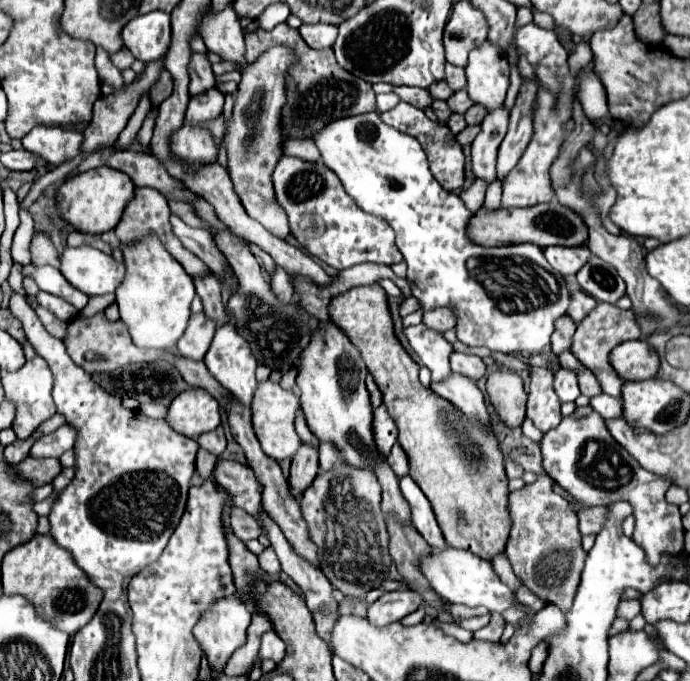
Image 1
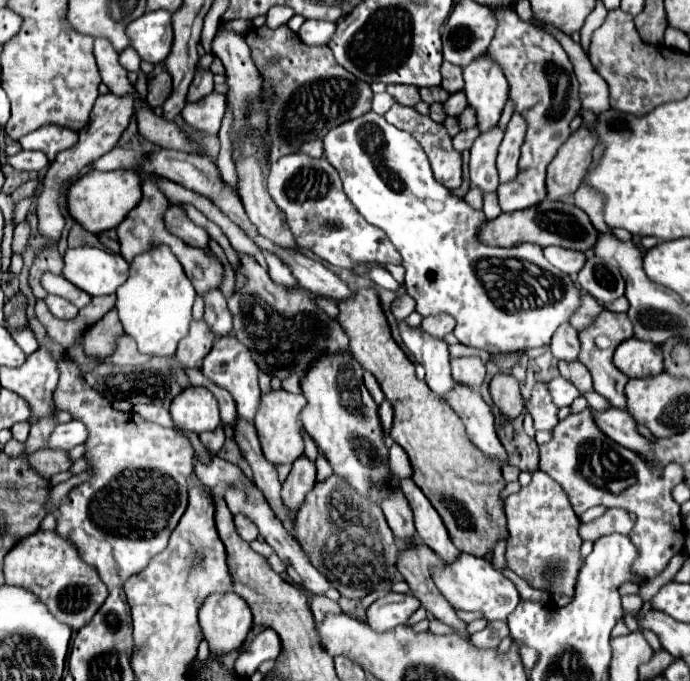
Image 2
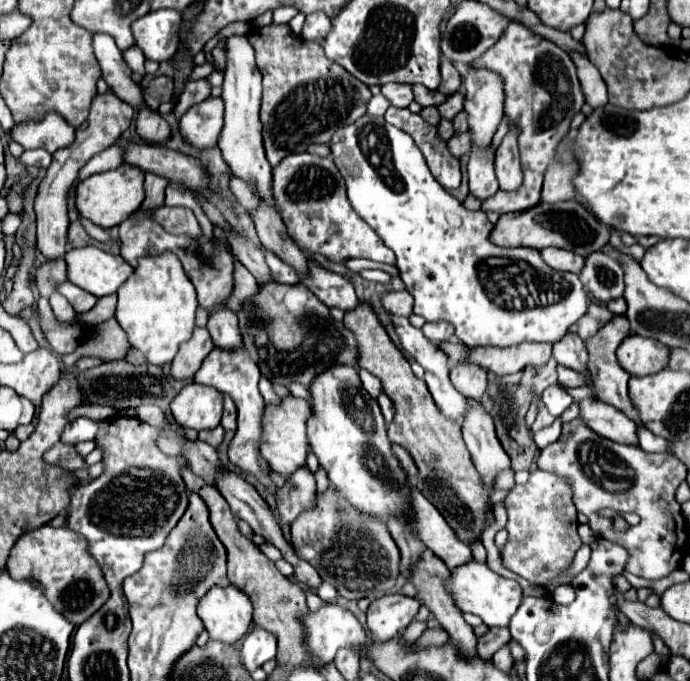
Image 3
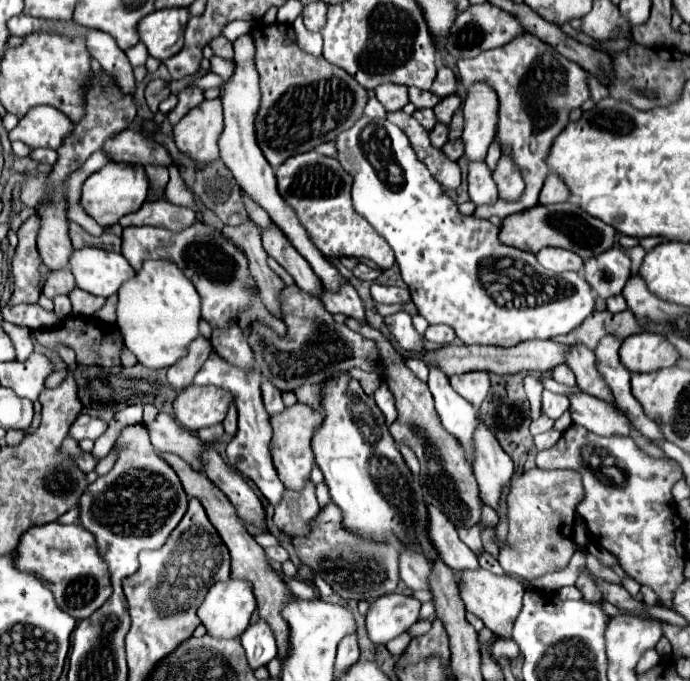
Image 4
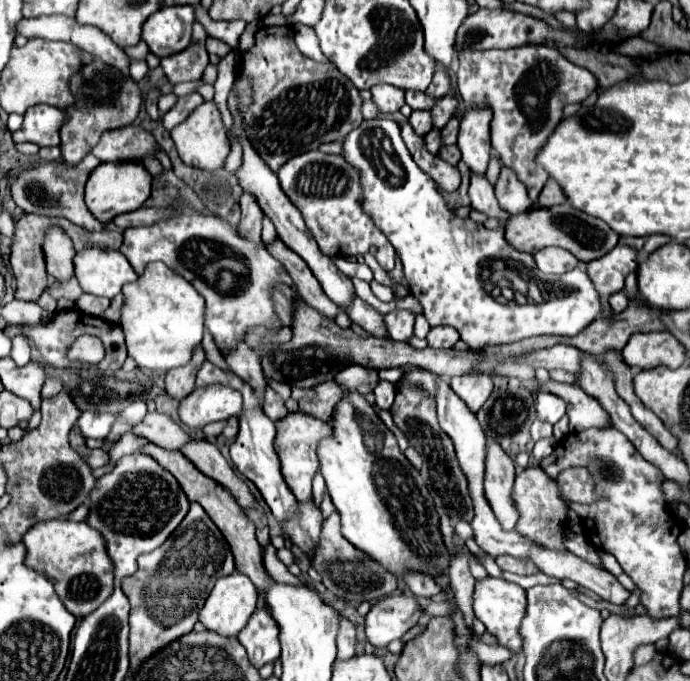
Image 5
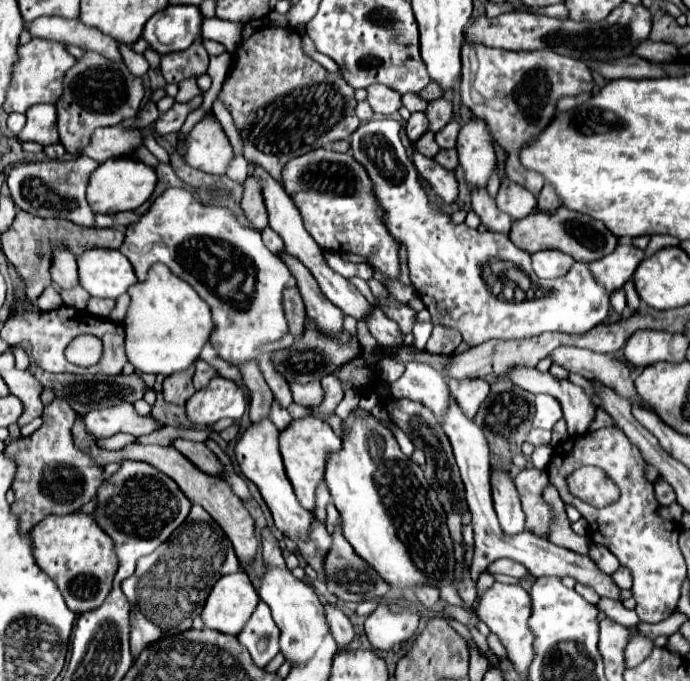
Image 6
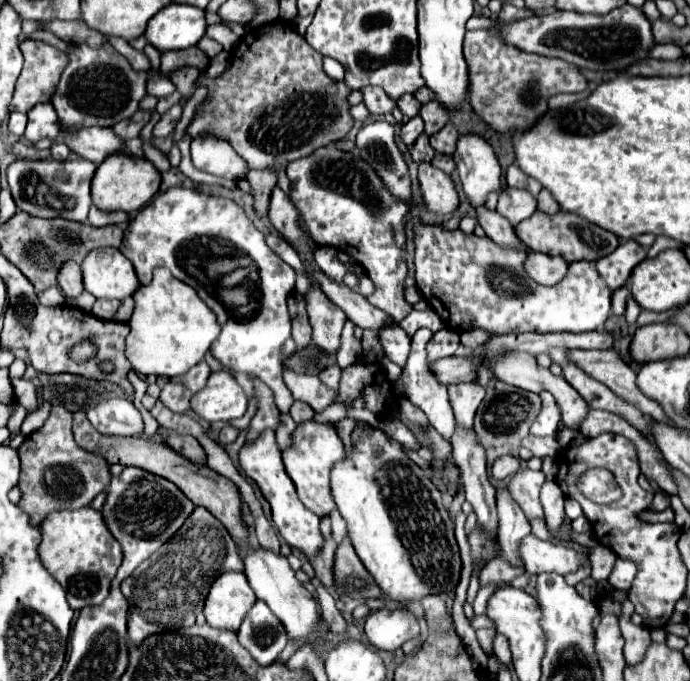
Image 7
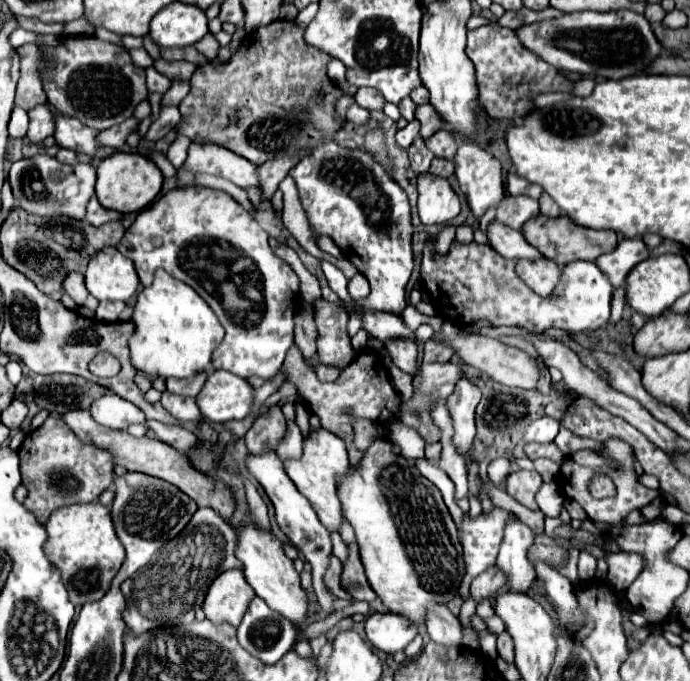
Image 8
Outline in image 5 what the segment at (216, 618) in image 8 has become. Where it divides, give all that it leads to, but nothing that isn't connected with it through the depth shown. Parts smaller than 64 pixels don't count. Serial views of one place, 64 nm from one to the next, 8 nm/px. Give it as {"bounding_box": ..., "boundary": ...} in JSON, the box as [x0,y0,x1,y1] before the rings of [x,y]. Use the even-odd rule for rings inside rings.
{"bounding_box":[198,572,258,638],"boundary":[[[240,572],[218,580],[206,604],[198,612],[198,620],[212,632],[232,638],[246,626],[256,610],[258,592],[254,584]]]}

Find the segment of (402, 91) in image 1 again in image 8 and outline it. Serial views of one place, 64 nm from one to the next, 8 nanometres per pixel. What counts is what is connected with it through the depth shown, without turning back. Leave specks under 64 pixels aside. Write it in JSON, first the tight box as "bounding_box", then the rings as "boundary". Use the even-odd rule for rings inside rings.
{"bounding_box":[356,88,386,110],"boundary":[[[360,88],[356,92],[356,102],[366,110],[382,110],[386,104],[384,96],[374,88]]]}

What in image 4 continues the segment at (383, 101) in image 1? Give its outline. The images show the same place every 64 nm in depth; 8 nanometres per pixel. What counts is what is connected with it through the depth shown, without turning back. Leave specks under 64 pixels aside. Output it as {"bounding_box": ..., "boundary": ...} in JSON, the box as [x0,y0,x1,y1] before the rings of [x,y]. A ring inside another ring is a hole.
{"bounding_box":[364,98,386,118],"boundary":[[[370,98],[368,104],[366,104],[364,114],[366,114],[366,116],[372,116],[372,118],[384,118],[384,116],[386,116],[386,110],[384,110],[384,106],[380,104],[378,98]]]}

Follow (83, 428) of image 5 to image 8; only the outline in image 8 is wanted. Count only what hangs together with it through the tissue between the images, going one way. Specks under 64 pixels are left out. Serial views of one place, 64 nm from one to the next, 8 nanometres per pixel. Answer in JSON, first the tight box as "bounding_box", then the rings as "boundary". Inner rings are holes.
{"bounding_box":[90,392,144,430],"boundary":[[[114,392],[98,398],[90,408],[92,418],[112,430],[126,430],[130,424],[144,424],[144,412]]]}

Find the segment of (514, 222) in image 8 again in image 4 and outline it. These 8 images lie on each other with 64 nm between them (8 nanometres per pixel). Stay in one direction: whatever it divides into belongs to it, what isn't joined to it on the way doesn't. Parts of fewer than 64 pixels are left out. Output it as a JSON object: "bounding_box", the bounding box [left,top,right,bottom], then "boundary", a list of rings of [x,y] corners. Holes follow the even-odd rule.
{"bounding_box":[494,146,524,200],"boundary":[[[508,146],[502,150],[502,156],[494,168],[494,180],[498,184],[500,198],[504,200],[518,200],[518,196],[522,196],[524,192],[524,180],[512,160],[512,152]]]}

